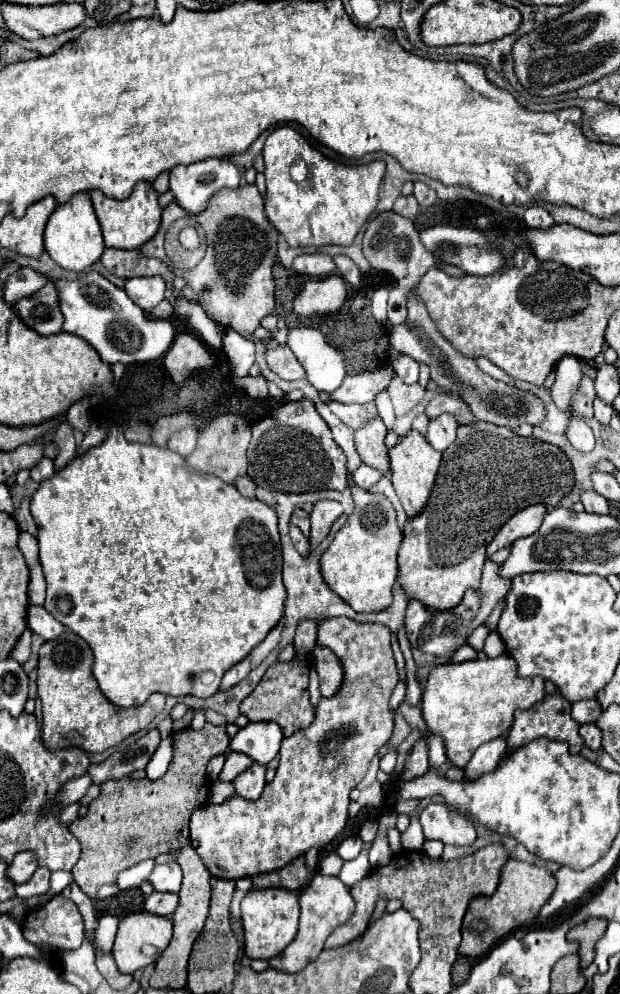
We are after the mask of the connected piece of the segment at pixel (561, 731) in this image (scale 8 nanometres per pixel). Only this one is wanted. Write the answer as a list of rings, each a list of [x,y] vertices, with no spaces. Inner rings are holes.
[[[556,689],[554,693],[548,693],[544,695],[542,701],[538,701],[536,705],[532,705],[530,709],[520,709],[514,713],[514,723],[512,723],[512,729],[506,737],[508,741],[508,751],[512,749],[518,749],[522,745],[528,745],[530,741],[538,739],[538,737],[548,737],[548,739],[556,739],[556,741],[564,741],[570,745],[570,751],[572,753],[580,753],[580,749],[584,747],[584,741],[578,733],[580,725],[572,719],[572,703],[568,699],[564,699],[564,695],[560,695],[560,691]]]

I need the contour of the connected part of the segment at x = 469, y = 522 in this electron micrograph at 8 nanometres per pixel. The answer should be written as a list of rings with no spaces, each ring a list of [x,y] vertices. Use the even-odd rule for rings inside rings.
[[[490,423],[458,427],[456,441],[442,453],[436,483],[424,509],[406,521],[404,541],[398,551],[398,581],[404,585],[410,599],[422,599],[430,609],[450,609],[460,603],[466,589],[480,587],[482,565],[486,561],[486,547],[496,531],[520,509],[542,503],[556,507],[574,489],[574,471],[566,453],[550,443],[534,437],[520,437],[508,427]]]

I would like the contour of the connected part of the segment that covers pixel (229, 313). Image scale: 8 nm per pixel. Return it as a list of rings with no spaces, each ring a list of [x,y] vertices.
[[[256,185],[224,189],[212,197],[206,211],[196,215],[196,221],[206,233],[206,255],[198,267],[188,271],[174,269],[174,273],[196,293],[198,303],[216,325],[234,329],[242,337],[252,337],[260,321],[276,305],[272,265],[276,261],[278,231],[264,215],[264,197]]]

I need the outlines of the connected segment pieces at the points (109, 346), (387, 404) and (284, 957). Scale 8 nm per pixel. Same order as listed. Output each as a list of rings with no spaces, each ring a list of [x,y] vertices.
[[[88,271],[74,281],[52,279],[60,291],[60,305],[64,311],[64,331],[82,337],[90,343],[100,359],[108,365],[112,363],[146,363],[158,359],[174,339],[174,327],[166,319],[154,319],[132,303],[132,299],[104,279],[96,271]]]
[[[380,391],[378,395],[376,395],[376,407],[378,407],[378,413],[380,413],[380,417],[384,419],[384,423],[386,423],[386,427],[390,427],[392,423],[394,423],[394,409],[392,409],[392,401],[390,401],[390,397],[388,397],[388,393],[386,391]]]
[[[316,873],[314,879],[308,883],[308,887],[300,893],[300,911],[302,913],[300,913],[298,935],[280,955],[270,959],[270,965],[280,971],[286,971],[286,973],[296,973],[296,971],[304,969],[310,961],[314,961],[320,955],[328,935],[332,935],[332,931],[336,927],[340,927],[342,923],[346,923],[352,917],[354,907],[356,907],[356,901],[350,895],[350,887],[346,887],[334,875]]]

